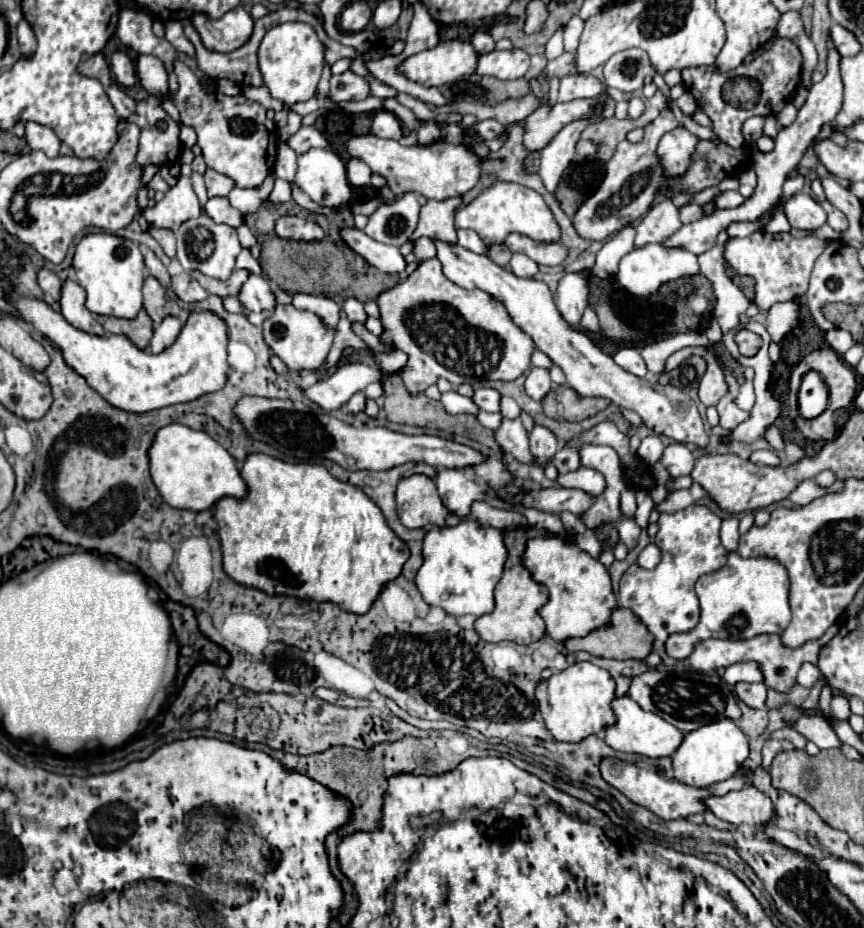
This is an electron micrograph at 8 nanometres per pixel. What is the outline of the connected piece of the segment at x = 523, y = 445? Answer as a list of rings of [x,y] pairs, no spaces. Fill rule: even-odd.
[[[503,417],[499,429],[493,431],[497,445],[511,457],[523,463],[533,463],[533,455],[529,451],[529,439],[527,431],[521,425],[521,419],[507,419]]]

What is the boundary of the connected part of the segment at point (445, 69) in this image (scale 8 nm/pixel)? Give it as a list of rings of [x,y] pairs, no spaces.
[[[447,39],[433,49],[425,49],[407,57],[399,65],[399,73],[425,87],[441,87],[475,73],[477,53],[471,43],[461,39]]]

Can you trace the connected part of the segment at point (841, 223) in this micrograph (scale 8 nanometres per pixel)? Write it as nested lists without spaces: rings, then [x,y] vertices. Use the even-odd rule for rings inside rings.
[[[837,207],[825,209],[825,211],[827,211],[827,225],[831,225],[835,231],[845,231],[847,229],[847,217]]]

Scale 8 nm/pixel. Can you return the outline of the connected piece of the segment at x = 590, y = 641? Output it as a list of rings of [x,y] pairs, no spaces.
[[[615,607],[615,611],[611,613],[611,621],[609,625],[603,625],[595,631],[591,631],[585,637],[571,637],[565,643],[565,649],[569,653],[577,653],[577,651],[587,651],[591,655],[597,657],[609,657],[609,659],[645,659],[651,653],[653,647],[653,635],[641,625],[641,621],[633,615],[631,609],[623,609],[623,607]]]

